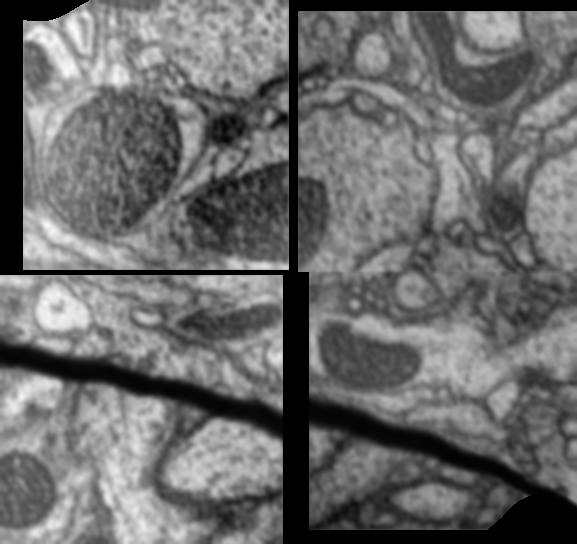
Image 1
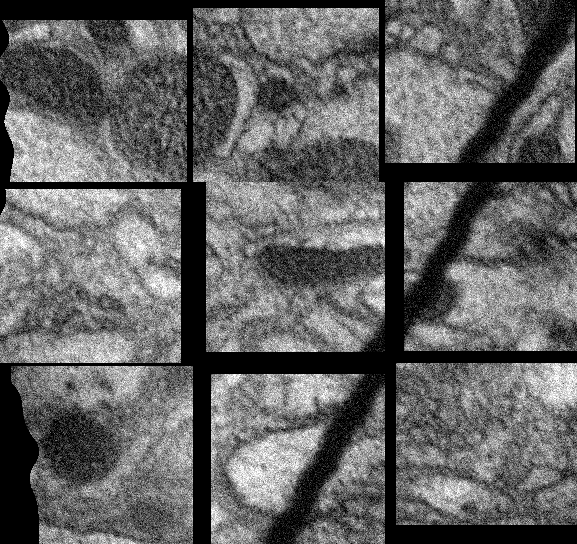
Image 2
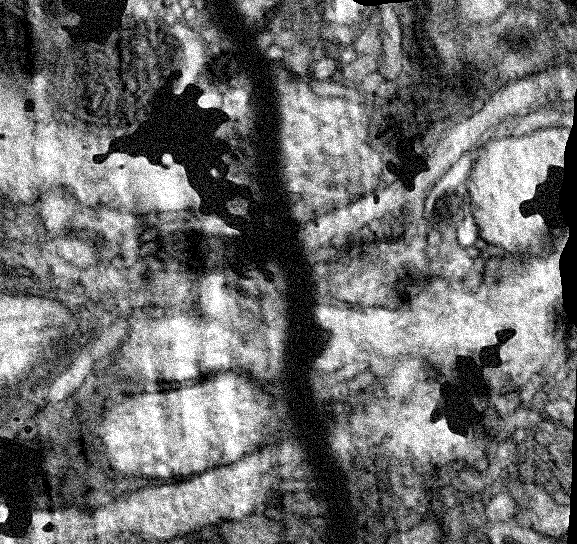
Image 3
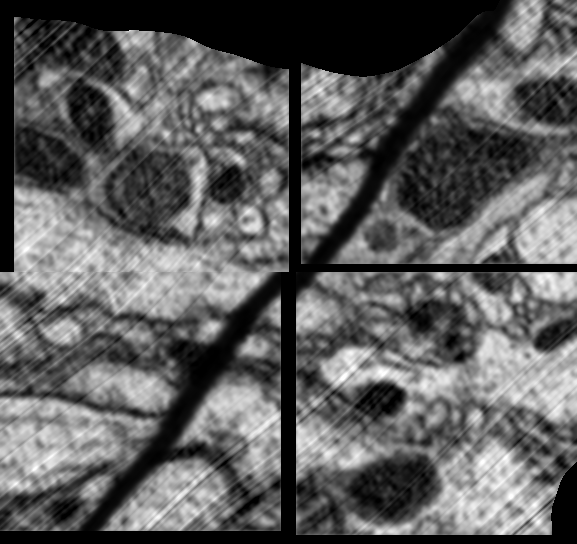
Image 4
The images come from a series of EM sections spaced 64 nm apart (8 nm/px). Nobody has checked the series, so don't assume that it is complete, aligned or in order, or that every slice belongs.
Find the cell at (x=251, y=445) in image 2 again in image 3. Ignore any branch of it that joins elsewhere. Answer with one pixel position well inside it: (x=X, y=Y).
(x=165, y=435)

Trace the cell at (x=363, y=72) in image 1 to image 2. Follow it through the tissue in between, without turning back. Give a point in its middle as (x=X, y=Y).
(x=465, y=0)

